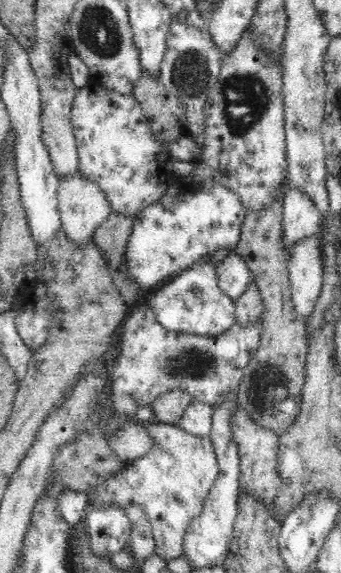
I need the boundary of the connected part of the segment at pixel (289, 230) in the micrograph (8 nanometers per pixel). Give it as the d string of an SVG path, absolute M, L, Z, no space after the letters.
M290 185L283 200L283 227L286 245L290 248L301 239L309 239L321 231L321 215L311 196Z

